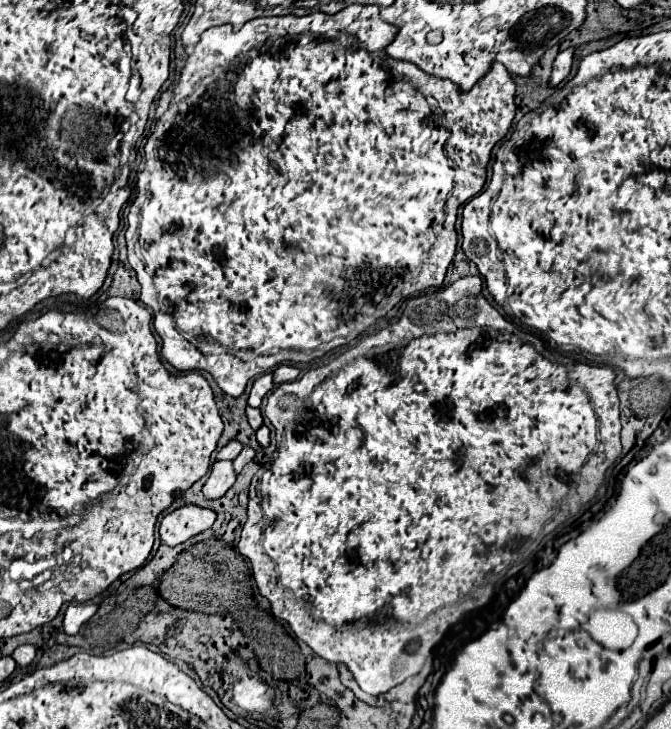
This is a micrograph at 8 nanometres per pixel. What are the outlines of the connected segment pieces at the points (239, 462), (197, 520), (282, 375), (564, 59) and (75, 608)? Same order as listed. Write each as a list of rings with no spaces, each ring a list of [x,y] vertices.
[[[245,446],[245,450],[241,450],[241,454],[233,460],[233,464],[235,464],[235,472],[241,472],[243,466],[245,466],[253,456],[255,456],[255,450],[253,450],[251,446]]]
[[[183,504],[179,510],[163,516],[159,526],[159,536],[167,546],[183,544],[185,540],[209,530],[217,518],[215,510],[201,508],[197,504]]]
[[[281,364],[275,368],[273,380],[275,384],[283,384],[283,382],[293,382],[299,376],[299,368],[293,364]]]
[[[571,46],[571,48],[567,48],[567,50],[563,50],[563,52],[557,54],[557,58],[555,58],[555,62],[553,62],[553,74],[551,74],[551,84],[553,84],[553,86],[561,84],[561,82],[569,76],[571,66],[573,66],[575,50],[577,50],[577,46]]]
[[[71,604],[65,610],[65,620],[63,620],[65,632],[67,634],[77,634],[81,624],[85,624],[97,610],[99,610],[97,604]]]

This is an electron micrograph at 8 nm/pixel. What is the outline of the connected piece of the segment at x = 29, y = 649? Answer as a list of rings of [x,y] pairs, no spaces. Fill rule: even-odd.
[[[23,644],[23,646],[19,646],[11,656],[15,658],[15,662],[19,664],[19,666],[29,666],[33,660],[35,660],[35,652],[37,652],[37,648],[33,646],[33,644]]]

